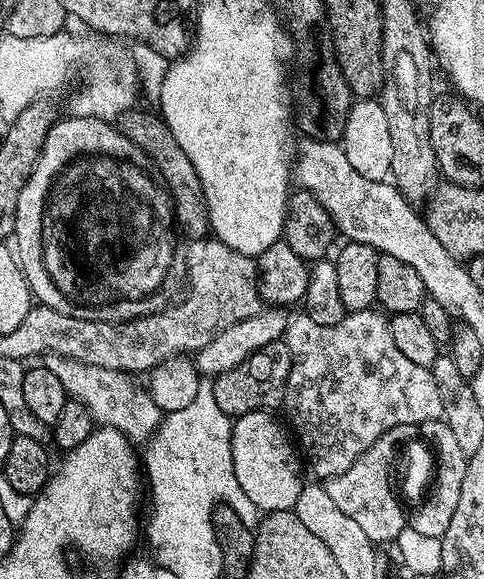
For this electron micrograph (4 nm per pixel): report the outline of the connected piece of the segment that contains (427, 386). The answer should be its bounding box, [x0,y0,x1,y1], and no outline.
[283,308,445,479]

